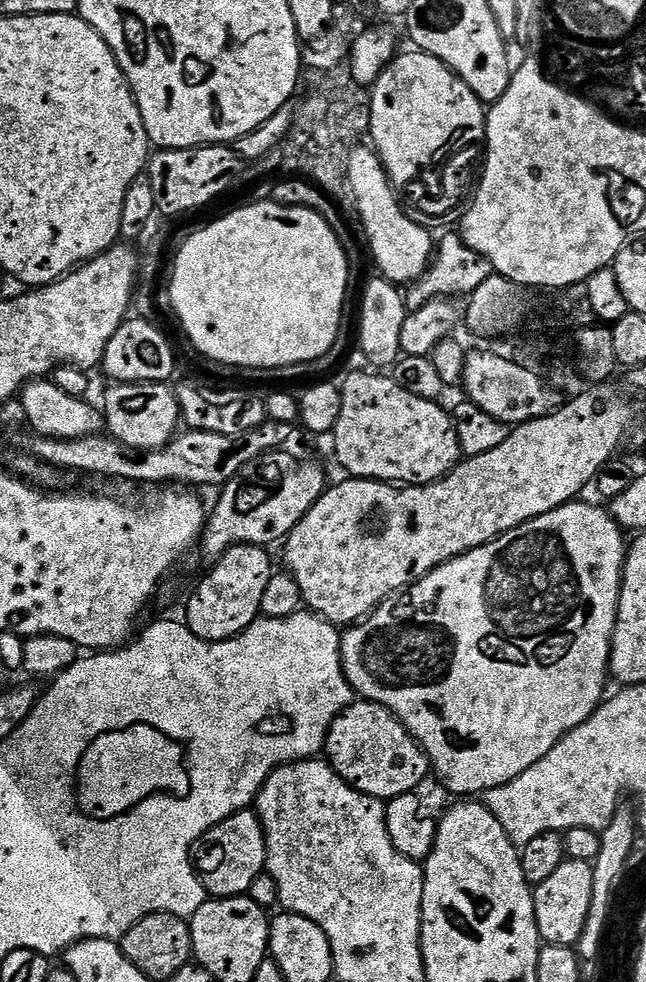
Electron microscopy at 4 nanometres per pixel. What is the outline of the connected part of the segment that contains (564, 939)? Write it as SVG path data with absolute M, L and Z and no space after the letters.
M565 859L546 882L535 885L534 914L538 922L540 939L544 944L557 944L567 948L579 945L586 918L590 914L590 902L594 894L594 874L586 860Z

